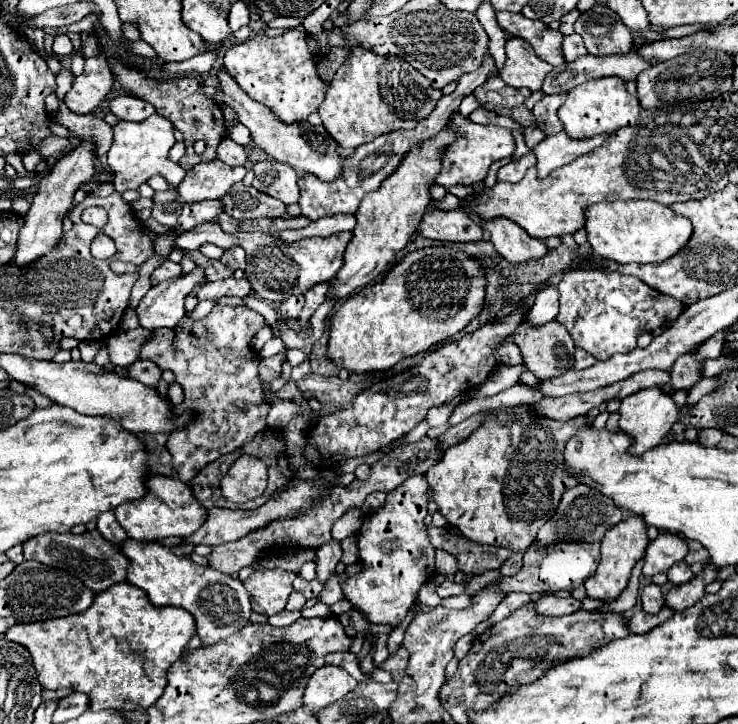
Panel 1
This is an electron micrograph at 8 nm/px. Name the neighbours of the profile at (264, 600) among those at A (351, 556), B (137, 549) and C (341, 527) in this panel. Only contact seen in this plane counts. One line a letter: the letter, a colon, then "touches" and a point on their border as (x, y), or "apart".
A: apart
B: touches (248, 596)
C: apart

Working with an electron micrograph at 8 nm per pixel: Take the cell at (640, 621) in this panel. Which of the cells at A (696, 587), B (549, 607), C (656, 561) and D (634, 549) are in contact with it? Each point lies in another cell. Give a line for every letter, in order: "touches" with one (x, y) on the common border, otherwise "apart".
A: touches (669, 608)
B: apart
C: apart
D: apart

